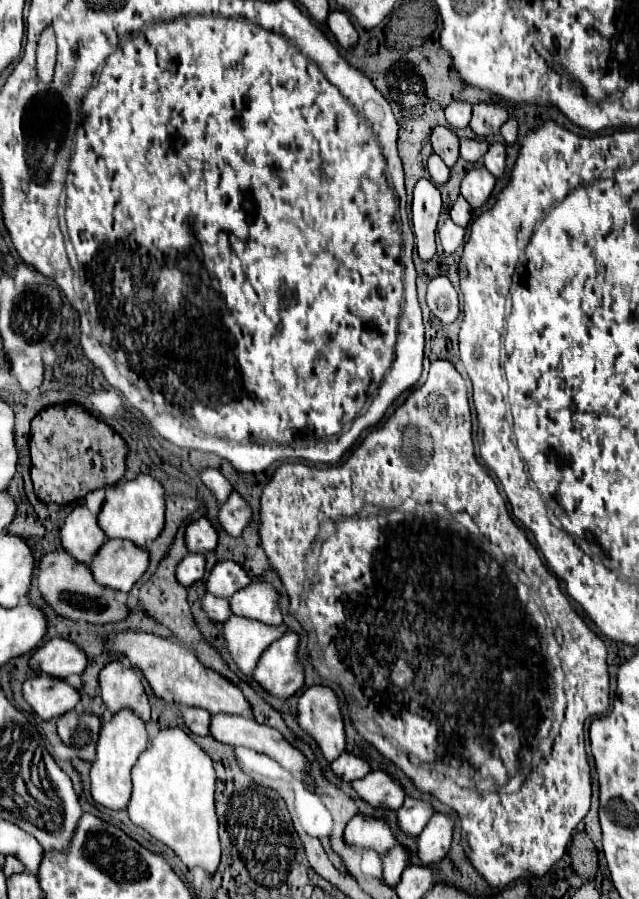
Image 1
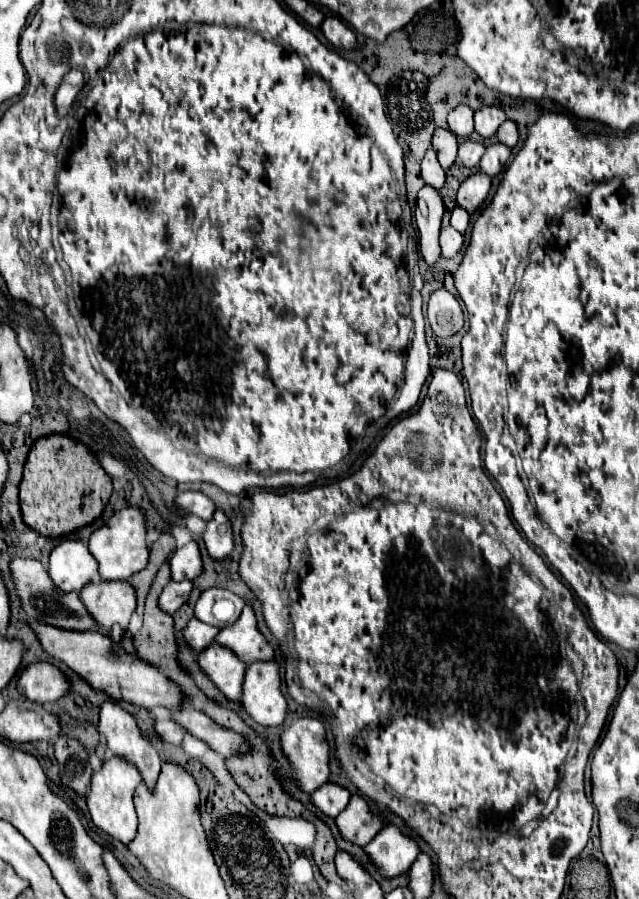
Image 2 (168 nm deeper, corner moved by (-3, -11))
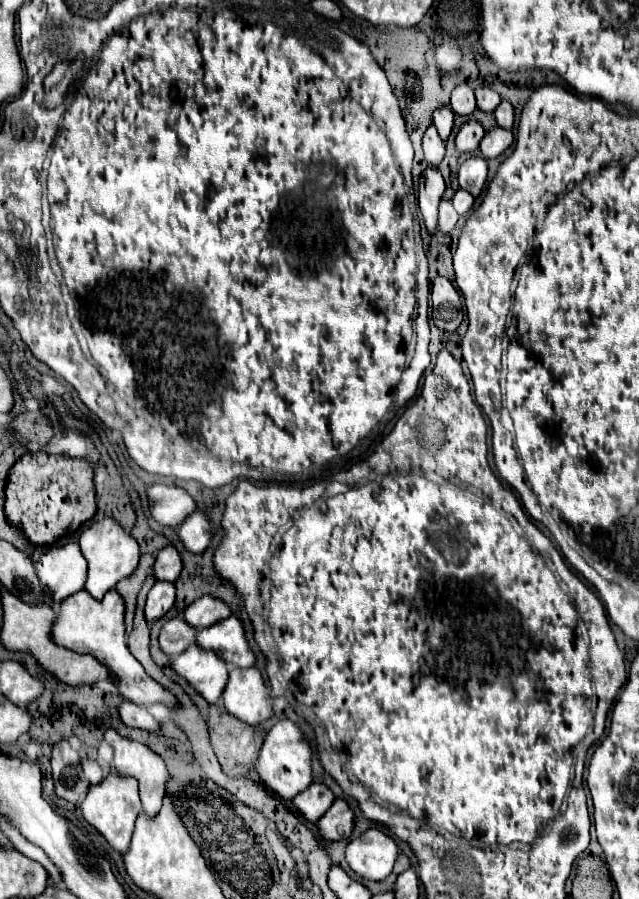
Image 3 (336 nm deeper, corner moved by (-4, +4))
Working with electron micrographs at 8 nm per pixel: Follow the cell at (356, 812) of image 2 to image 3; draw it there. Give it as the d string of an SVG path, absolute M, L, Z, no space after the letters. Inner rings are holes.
M338 798L332 804L332 808L318 820L318 828L320 828L320 838L324 838L324 840L348 838L354 830L352 806L344 798Z

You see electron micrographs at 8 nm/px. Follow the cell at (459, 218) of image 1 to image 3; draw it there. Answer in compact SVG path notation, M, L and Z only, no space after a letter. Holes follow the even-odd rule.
M458 190L458 192L454 194L454 198L452 198L452 204L454 204L454 210L456 210L458 214L466 214L466 212L472 208L474 198L472 198L466 190Z

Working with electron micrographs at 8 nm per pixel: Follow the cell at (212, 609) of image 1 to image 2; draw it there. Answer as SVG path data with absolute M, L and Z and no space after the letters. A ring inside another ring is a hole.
M191 619L187 623L187 627L183 629L183 639L185 639L185 643L187 643L187 647L191 651L199 653L199 651L203 651L213 641L213 637L217 633L219 633L217 627L211 627L207 623L201 623L197 619Z

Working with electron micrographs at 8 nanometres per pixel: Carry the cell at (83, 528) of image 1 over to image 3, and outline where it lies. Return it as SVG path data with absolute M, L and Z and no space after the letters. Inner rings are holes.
M68 542L62 546L52 546L38 562L36 572L44 588L48 588L50 602L62 602L72 592L84 588L88 562L76 542Z

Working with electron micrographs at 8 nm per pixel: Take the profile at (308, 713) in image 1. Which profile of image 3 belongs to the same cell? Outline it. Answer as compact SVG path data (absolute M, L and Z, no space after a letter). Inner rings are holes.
M288 718L274 724L274 728L268 732L264 740L262 752L256 762L256 770L260 774L260 782L284 802L292 800L298 792L308 788L308 784L312 784L312 748L306 742L304 730Z

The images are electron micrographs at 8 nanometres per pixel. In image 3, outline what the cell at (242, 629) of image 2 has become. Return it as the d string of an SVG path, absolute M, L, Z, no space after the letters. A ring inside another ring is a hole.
M236 614L200 630L196 642L202 648L212 648L216 654L224 656L230 666L248 668L256 662L256 652L250 648L244 624Z

